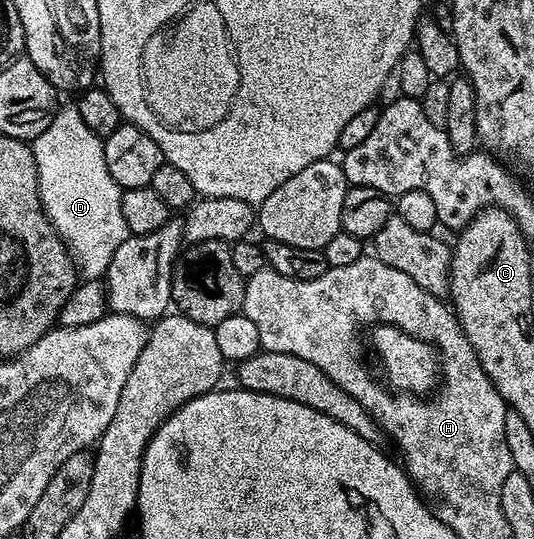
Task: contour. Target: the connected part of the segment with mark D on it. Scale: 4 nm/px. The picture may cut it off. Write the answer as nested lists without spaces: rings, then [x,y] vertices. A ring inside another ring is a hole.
[[[61,106],[50,125],[38,138],[31,140],[30,146],[36,162],[40,203],[44,206],[45,215],[52,222],[52,228],[64,240],[73,260],[82,268],[83,278],[100,279],[108,270],[110,257],[114,257],[114,249],[118,249],[118,245],[122,245],[122,241],[126,241],[130,234],[126,217],[122,217],[122,189],[116,184],[114,177],[110,177],[110,169],[106,169],[101,136],[92,132],[86,121],[82,121],[79,106]]]

